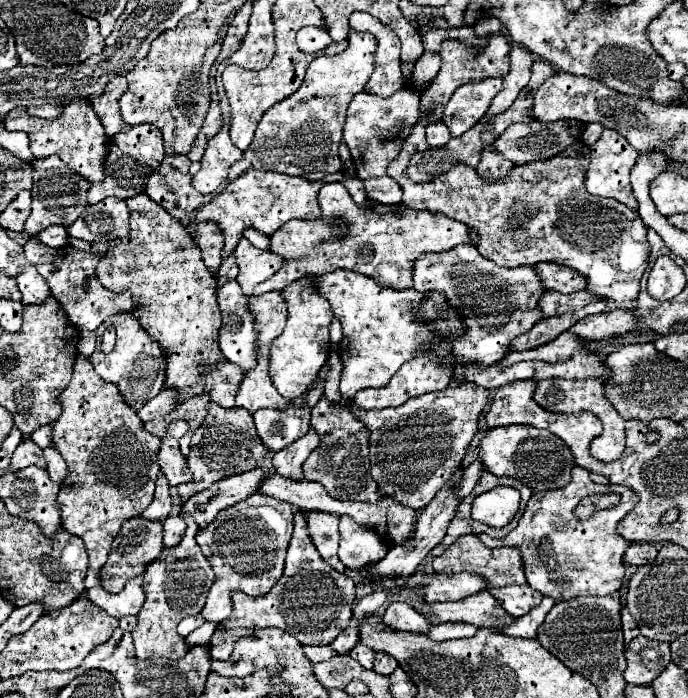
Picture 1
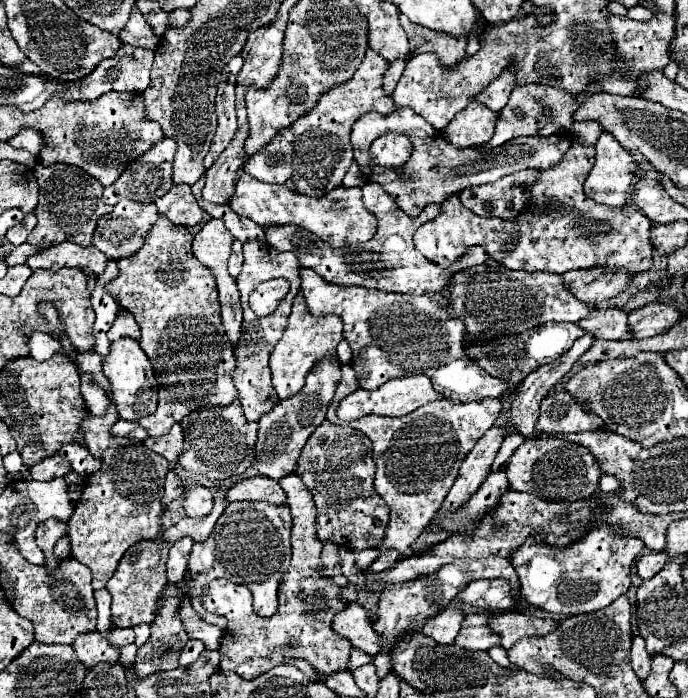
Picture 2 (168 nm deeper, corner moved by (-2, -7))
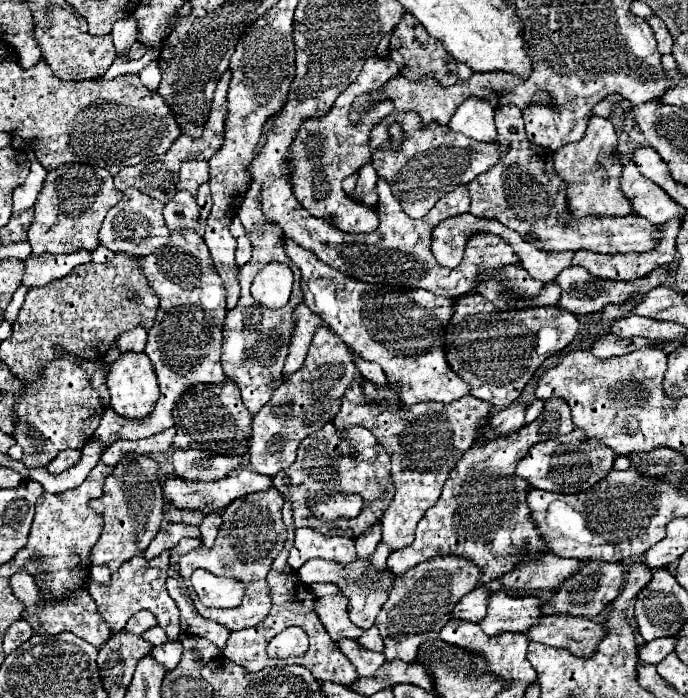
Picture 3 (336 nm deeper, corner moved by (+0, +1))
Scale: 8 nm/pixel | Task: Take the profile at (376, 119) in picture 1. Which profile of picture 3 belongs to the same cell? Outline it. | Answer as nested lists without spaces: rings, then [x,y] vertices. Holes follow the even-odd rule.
[[[392,112],[386,120],[374,124],[370,132],[370,152],[376,174],[388,180],[402,210],[412,218],[424,216],[440,196],[490,170],[502,156],[496,142],[478,142],[436,122],[424,124],[418,112]],[[392,122],[400,122],[406,132],[406,140],[398,152],[388,146],[388,124]]]

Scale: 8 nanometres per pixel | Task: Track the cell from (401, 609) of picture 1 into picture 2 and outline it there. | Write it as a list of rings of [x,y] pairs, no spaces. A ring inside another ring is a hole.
[[[446,608],[434,620],[428,620],[428,624],[422,628],[422,634],[434,638],[438,644],[454,644],[464,618],[466,614],[462,608]]]

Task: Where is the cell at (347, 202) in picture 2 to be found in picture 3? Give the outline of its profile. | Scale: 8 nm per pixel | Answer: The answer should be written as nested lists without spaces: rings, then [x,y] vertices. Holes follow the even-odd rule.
[[[366,164],[364,168],[360,168],[358,170],[358,182],[356,182],[356,188],[354,188],[354,192],[352,192],[350,198],[356,204],[364,204],[368,208],[376,206],[376,202],[378,202],[376,180],[378,180],[378,176],[376,176],[372,164]]]

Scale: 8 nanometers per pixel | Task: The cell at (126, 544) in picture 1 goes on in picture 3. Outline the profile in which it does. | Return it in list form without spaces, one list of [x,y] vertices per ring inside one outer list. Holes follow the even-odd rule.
[[[162,552],[160,556],[146,560],[144,554],[136,554],[130,560],[126,560],[118,572],[112,574],[110,582],[106,586],[90,586],[88,592],[94,598],[98,612],[102,614],[102,618],[108,622],[112,632],[120,632],[124,628],[124,624],[128,622],[130,616],[134,616],[140,610],[150,610],[156,620],[158,626],[166,632],[168,640],[180,640],[180,622],[178,622],[178,606],[176,602],[170,598],[168,590],[166,590],[166,570],[168,570],[168,552]]]

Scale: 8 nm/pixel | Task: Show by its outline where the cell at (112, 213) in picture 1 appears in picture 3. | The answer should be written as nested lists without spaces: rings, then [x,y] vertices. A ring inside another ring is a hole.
[[[128,188],[122,194],[122,200],[108,210],[104,224],[98,232],[98,240],[102,246],[106,246],[112,252],[124,252],[128,256],[146,256],[158,250],[160,246],[168,244],[170,230],[164,224],[162,218],[162,202],[138,192],[136,188]]]

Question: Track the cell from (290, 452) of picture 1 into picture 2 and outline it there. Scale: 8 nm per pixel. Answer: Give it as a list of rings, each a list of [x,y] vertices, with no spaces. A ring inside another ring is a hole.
[[[294,472],[278,482],[286,492],[286,502],[292,514],[292,562],[278,586],[278,612],[274,614],[274,618],[258,618],[253,610],[252,595],[248,588],[222,578],[204,586],[202,604],[208,612],[224,616],[228,621],[228,628],[220,646],[220,670],[232,670],[244,680],[252,680],[276,666],[283,665],[286,656],[290,660],[306,660],[320,678],[326,678],[330,674],[348,670],[352,646],[348,640],[342,640],[336,632],[332,632],[332,616],[338,614],[346,606],[346,602],[338,596],[338,584],[318,576],[322,542],[314,540],[316,516],[310,492],[306,492],[304,482]],[[290,638],[296,638],[298,646],[288,647]]]

